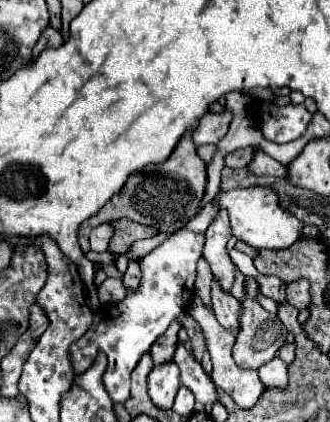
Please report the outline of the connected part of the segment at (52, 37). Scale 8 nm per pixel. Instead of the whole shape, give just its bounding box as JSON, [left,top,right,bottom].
[34,25,62,57]

